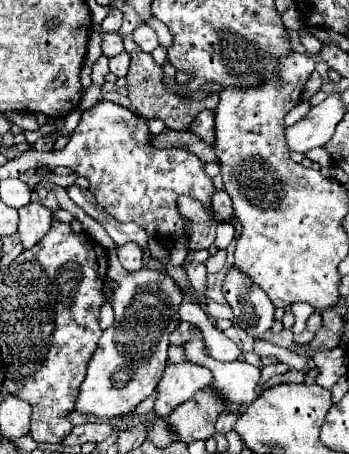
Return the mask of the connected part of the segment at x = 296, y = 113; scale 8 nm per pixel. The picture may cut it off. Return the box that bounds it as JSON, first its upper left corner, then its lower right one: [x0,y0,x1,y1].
[285,102,311,124]

